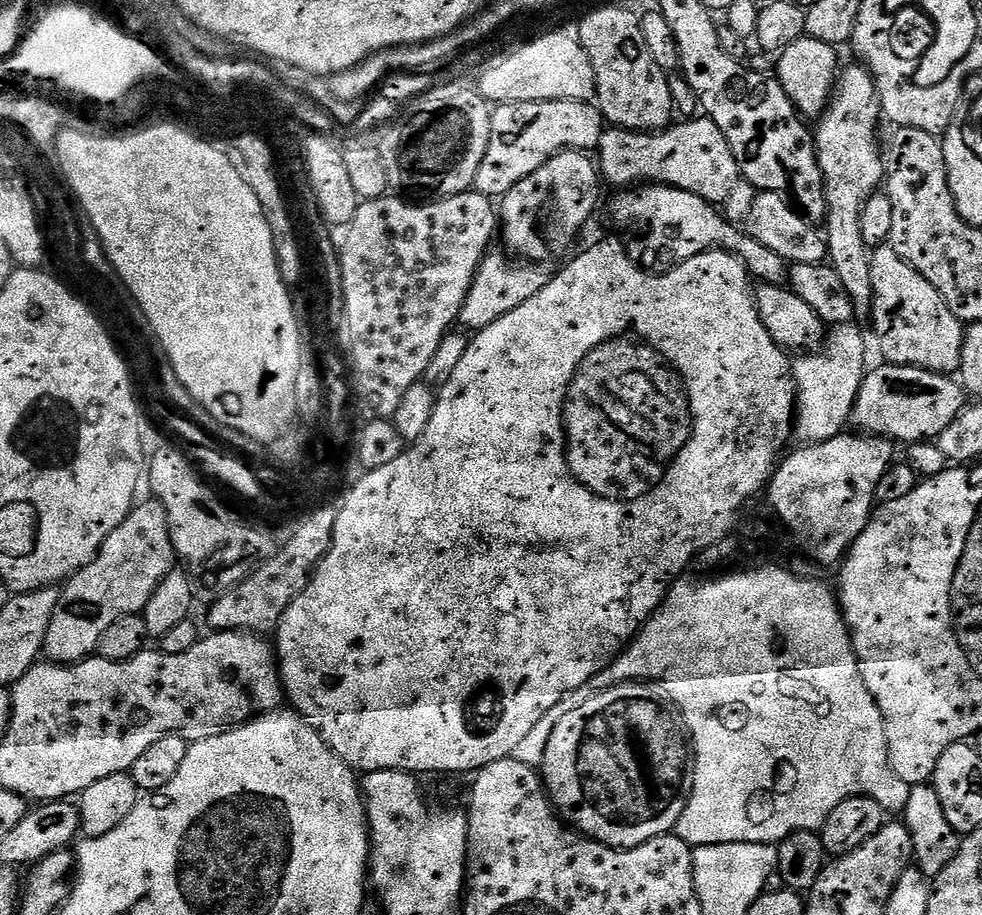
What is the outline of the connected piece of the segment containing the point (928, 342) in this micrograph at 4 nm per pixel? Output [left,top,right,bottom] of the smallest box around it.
[870,242,965,374]

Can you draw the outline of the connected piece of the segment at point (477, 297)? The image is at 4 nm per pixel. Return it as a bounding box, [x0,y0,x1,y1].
[459,250,550,333]

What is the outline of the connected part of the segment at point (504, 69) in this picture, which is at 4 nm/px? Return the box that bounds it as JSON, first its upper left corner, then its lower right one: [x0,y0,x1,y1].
[478,32,596,105]

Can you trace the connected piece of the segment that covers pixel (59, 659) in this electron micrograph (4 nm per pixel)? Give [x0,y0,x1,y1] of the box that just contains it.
[43,498,178,664]

